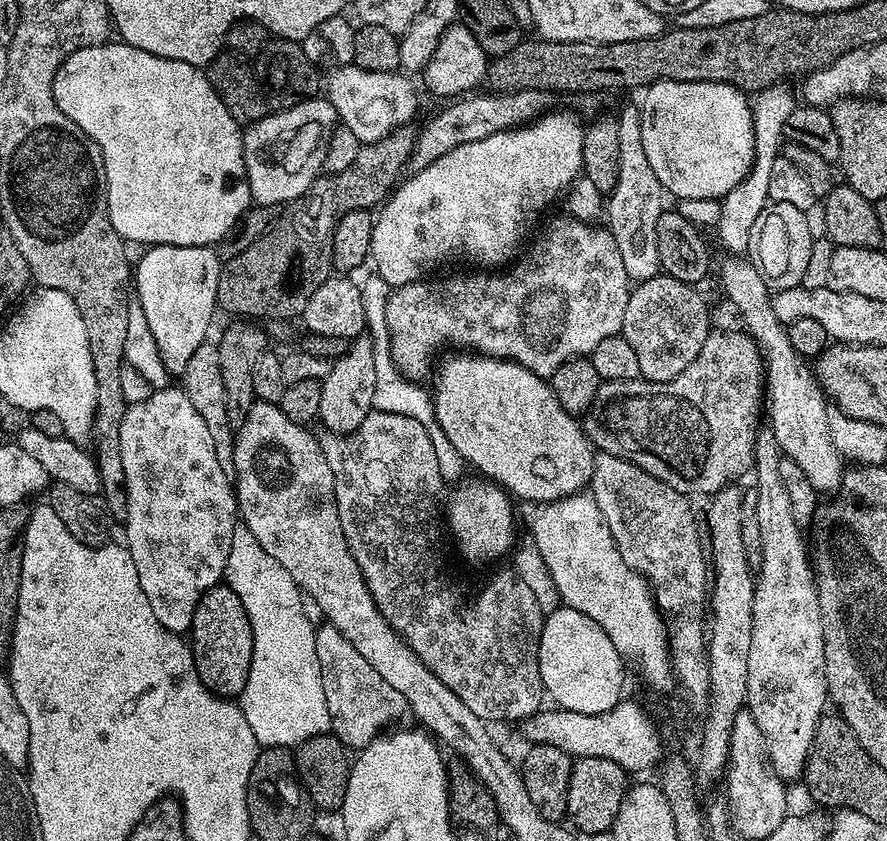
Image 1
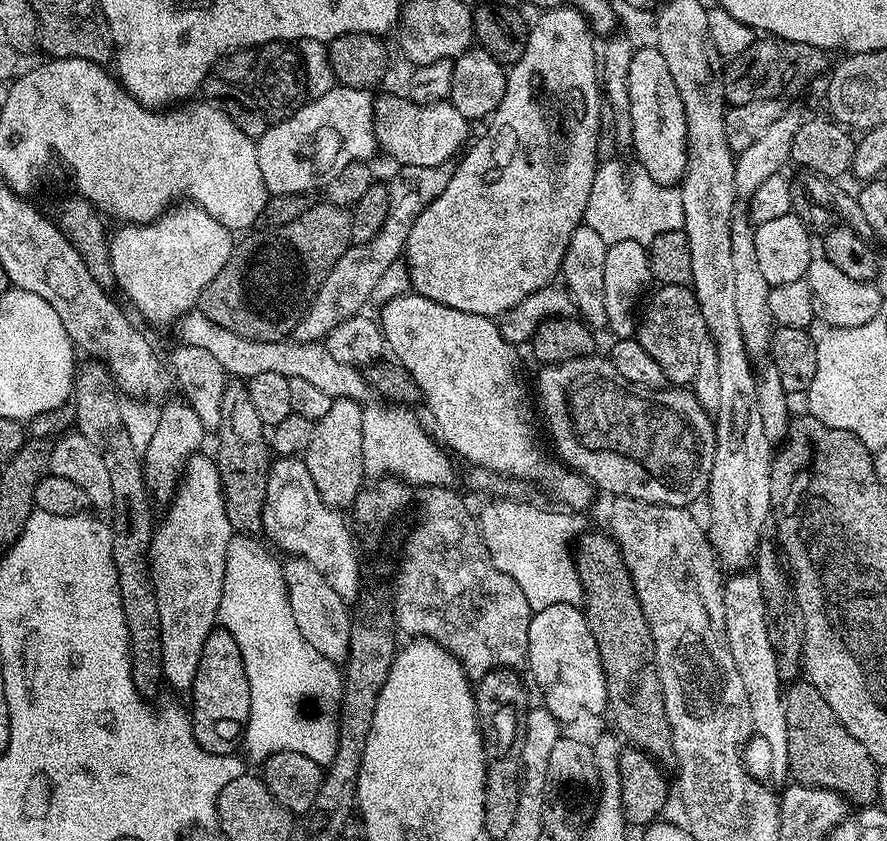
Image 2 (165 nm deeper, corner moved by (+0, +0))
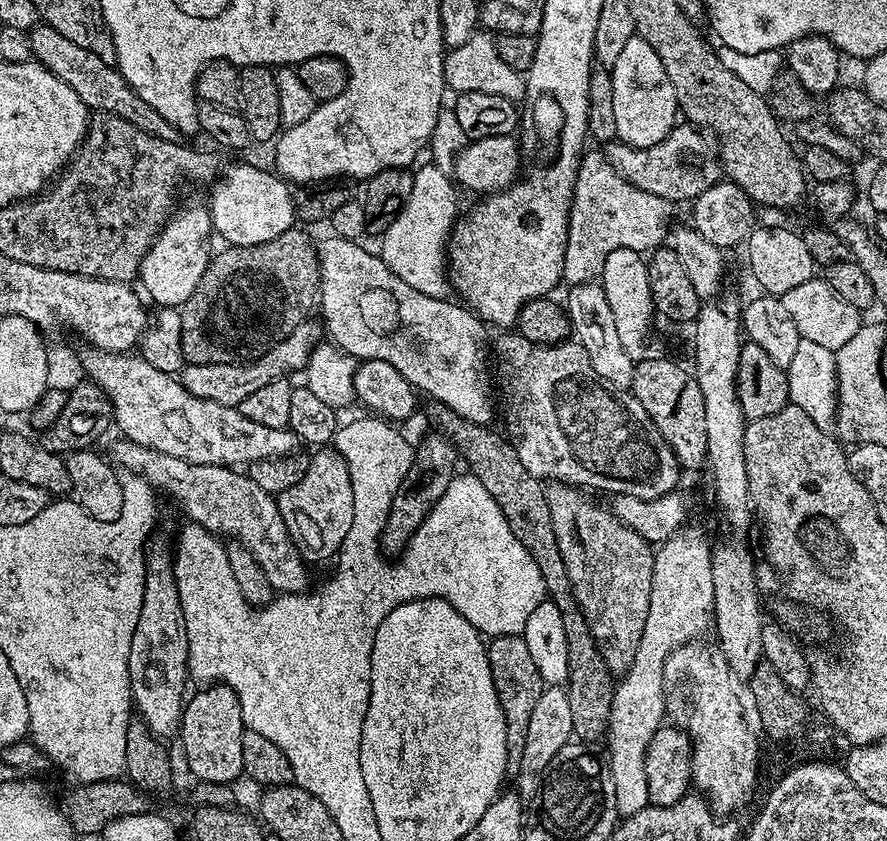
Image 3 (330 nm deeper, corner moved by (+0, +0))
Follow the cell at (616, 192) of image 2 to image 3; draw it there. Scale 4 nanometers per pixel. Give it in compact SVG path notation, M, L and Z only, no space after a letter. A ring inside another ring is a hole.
M593 149L581 157L568 218L563 272L564 280L572 286L595 281L605 271L608 256L620 248L643 254L655 251L663 243L662 238L667 237L674 208L664 196L637 187L608 162L603 151Z

